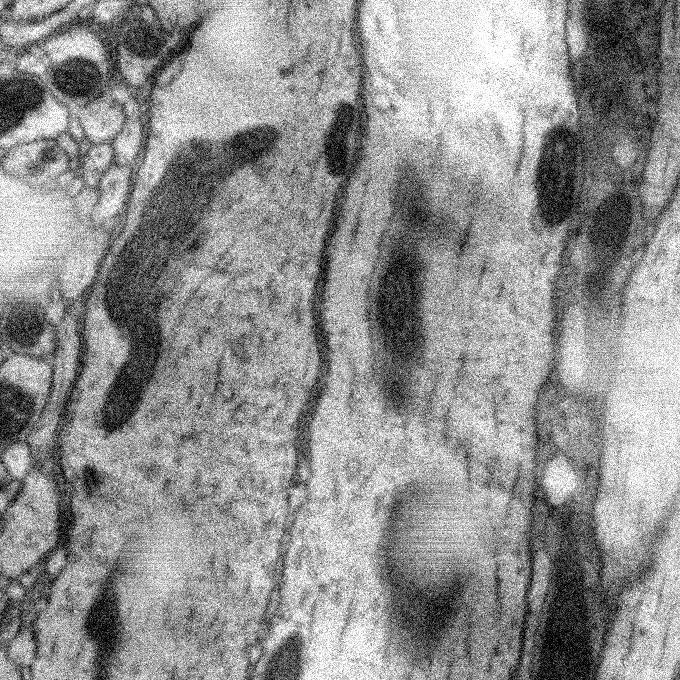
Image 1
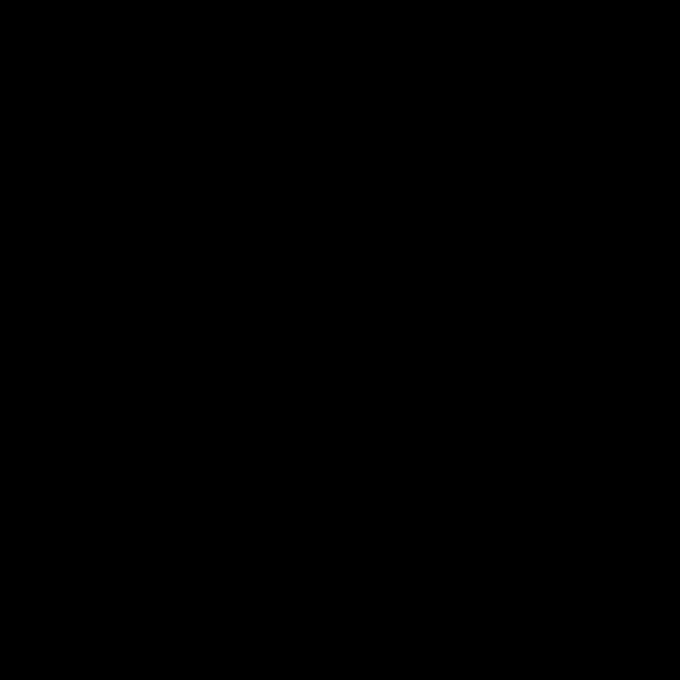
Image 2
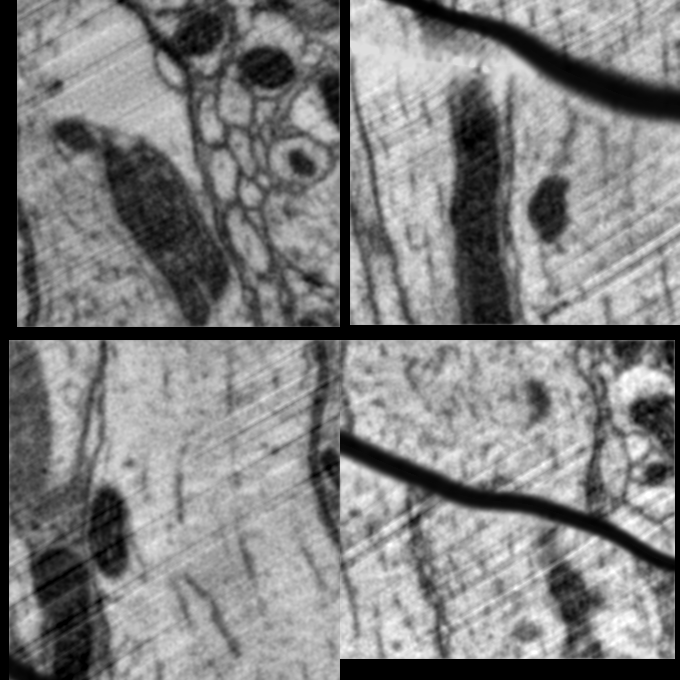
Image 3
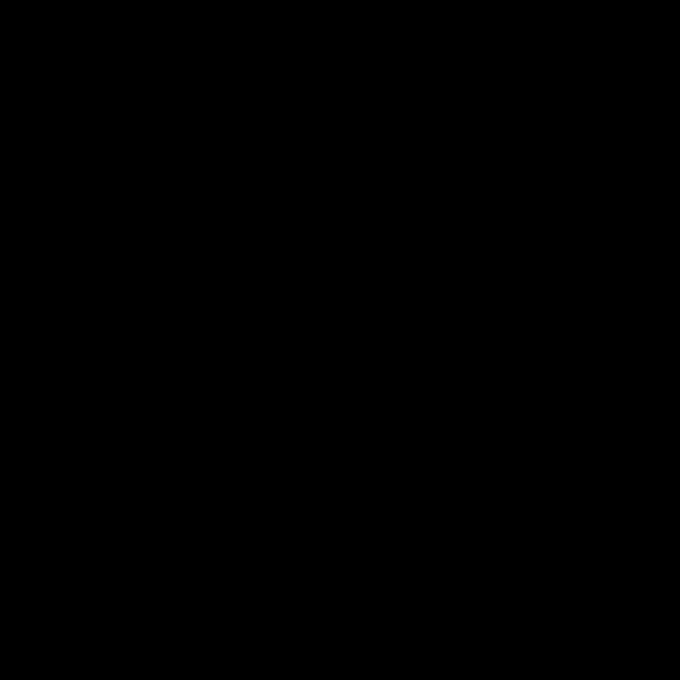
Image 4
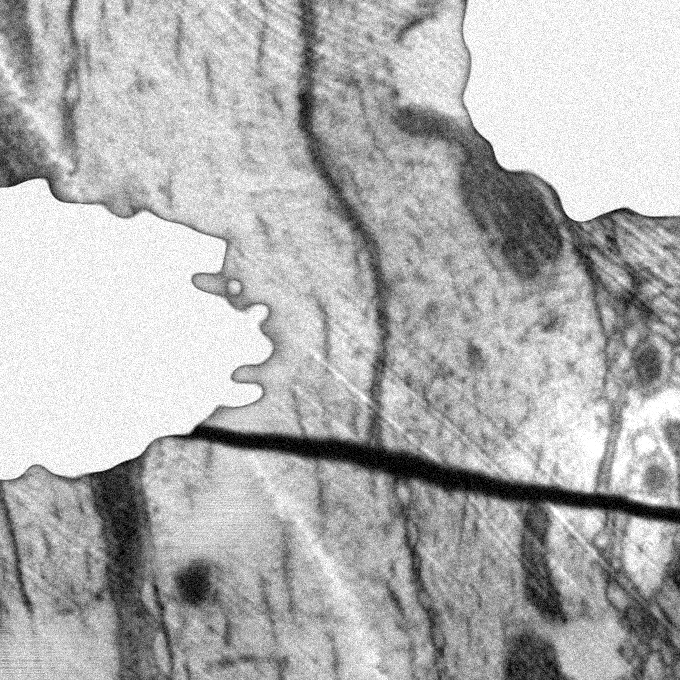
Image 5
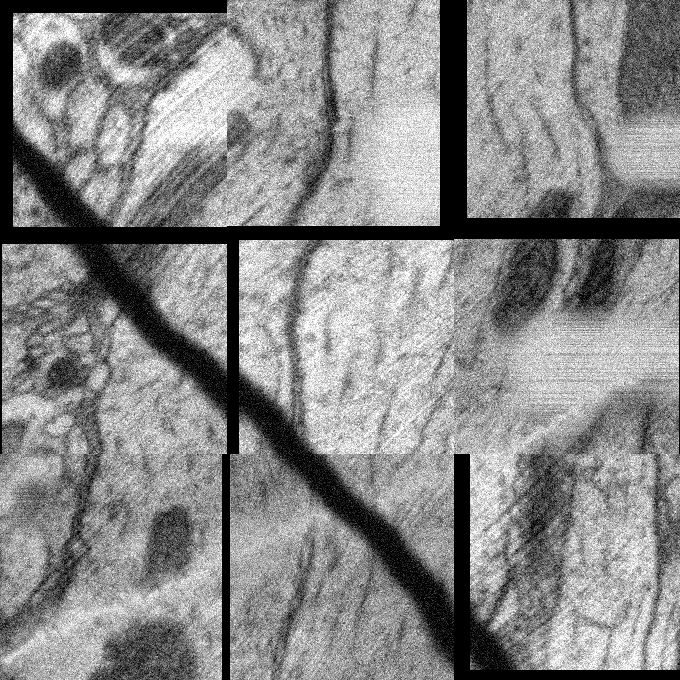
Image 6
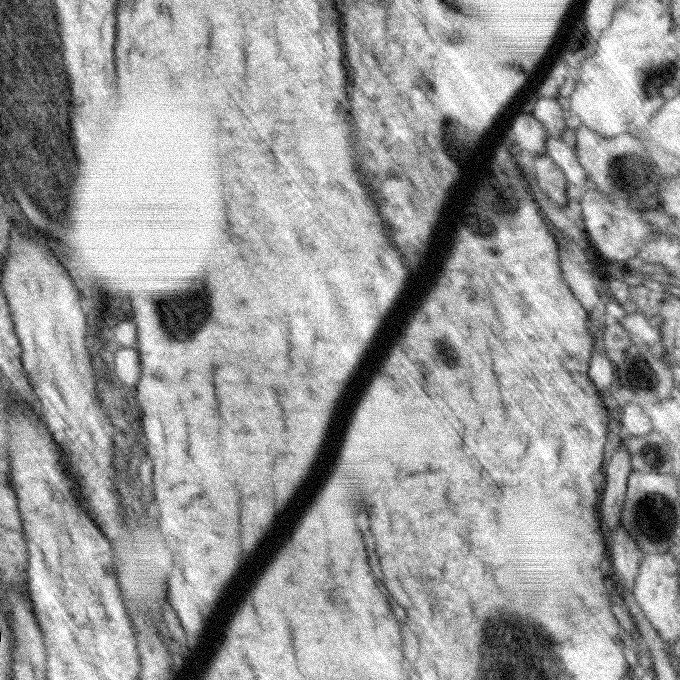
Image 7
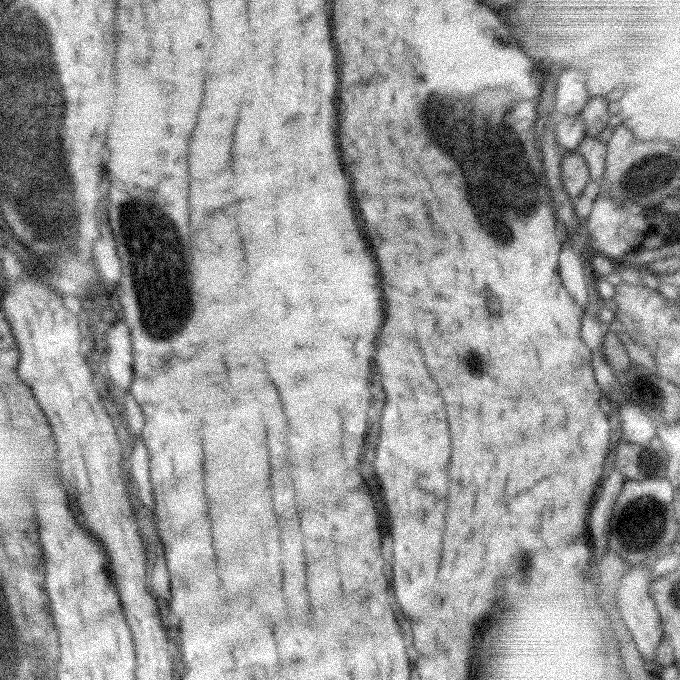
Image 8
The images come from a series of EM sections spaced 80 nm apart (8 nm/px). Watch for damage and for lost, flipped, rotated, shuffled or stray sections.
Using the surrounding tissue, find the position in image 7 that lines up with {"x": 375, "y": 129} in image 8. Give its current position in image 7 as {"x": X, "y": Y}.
{"x": 394, "y": 146}

